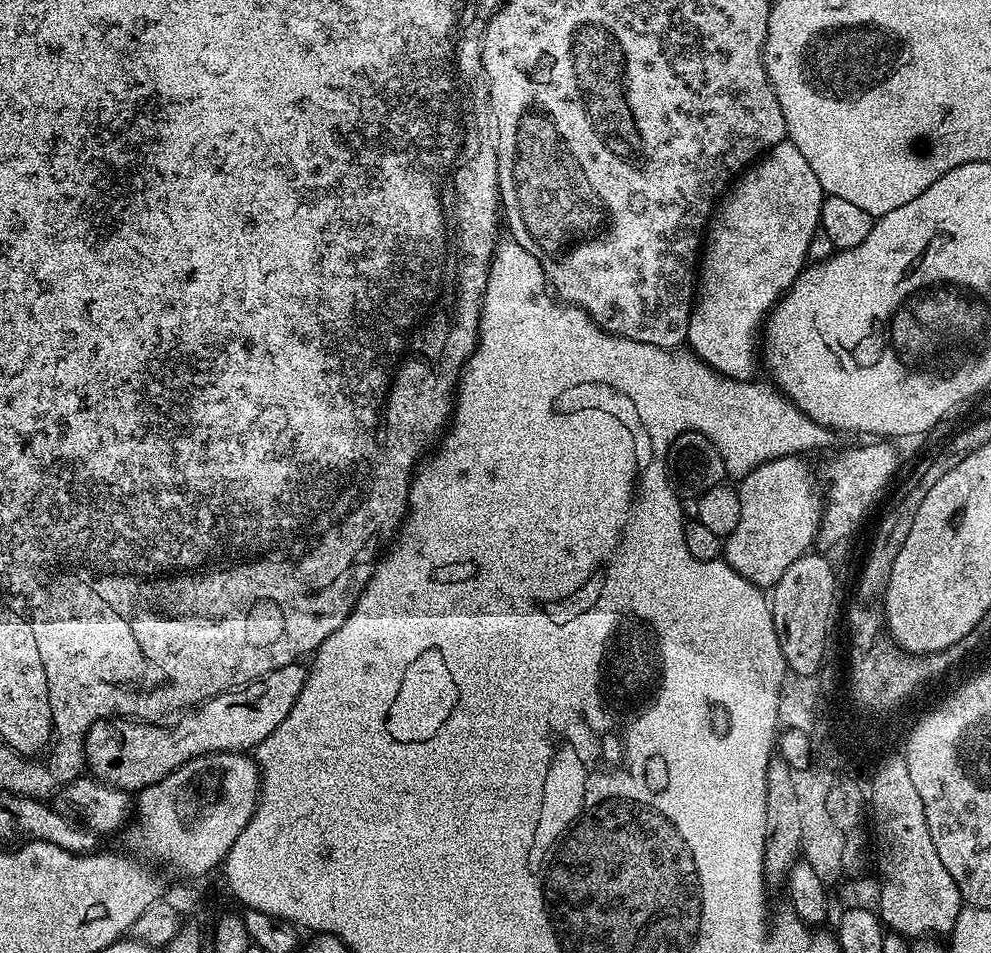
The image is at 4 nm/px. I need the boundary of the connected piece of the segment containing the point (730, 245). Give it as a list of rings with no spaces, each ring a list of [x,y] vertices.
[[[781,142],[759,157],[715,205],[702,244],[698,291],[694,296],[686,341],[694,355],[715,372],[721,372],[731,380],[748,382],[753,379],[752,371],[756,364],[758,368],[758,333],[777,300],[791,288],[806,267],[810,242],[820,228],[820,211],[825,195],[818,174],[814,174],[810,162],[806,162],[806,154],[791,142]]]

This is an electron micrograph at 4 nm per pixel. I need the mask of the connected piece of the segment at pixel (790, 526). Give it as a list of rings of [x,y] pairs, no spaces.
[[[783,456],[777,460],[758,466],[749,476],[739,481],[740,517],[738,526],[722,544],[722,559],[737,572],[742,574],[750,583],[761,590],[771,590],[776,583],[790,570],[790,566],[800,556],[805,555],[817,543],[821,516],[824,515],[825,505],[822,503],[822,488],[816,485],[812,477],[812,468],[807,459],[800,456]]]

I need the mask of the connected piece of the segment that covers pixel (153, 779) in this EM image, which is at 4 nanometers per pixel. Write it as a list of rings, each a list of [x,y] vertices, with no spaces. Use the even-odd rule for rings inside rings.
[[[297,662],[285,668],[275,668],[270,675],[254,680],[243,688],[223,692],[220,696],[211,696],[187,713],[188,729],[180,728],[177,732],[148,722],[133,722],[128,718],[95,720],[84,739],[84,763],[87,771],[103,784],[136,794],[162,782],[171,772],[177,772],[186,762],[198,756],[207,756],[214,752],[251,753],[267,736],[274,734],[278,726],[282,726],[282,718],[290,714],[290,706],[294,706],[298,694],[302,694],[302,686],[308,677],[308,668],[302,665],[303,663]]]

